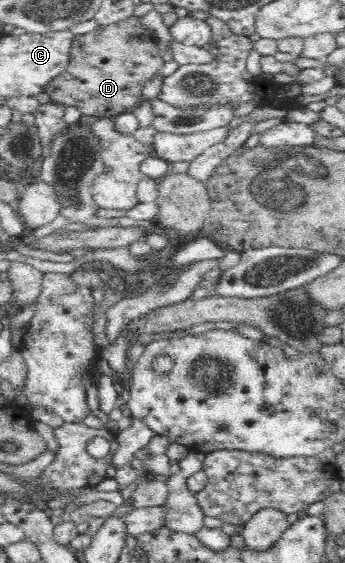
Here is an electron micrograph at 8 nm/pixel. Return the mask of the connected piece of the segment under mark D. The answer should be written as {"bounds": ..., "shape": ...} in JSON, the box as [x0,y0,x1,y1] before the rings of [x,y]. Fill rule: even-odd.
{"bounds":[45,16,165,119],"shape":[[[131,16],[111,25],[99,26],[91,33],[76,35],[73,40],[71,57],[67,69],[60,76],[53,78],[45,87],[51,101],[77,107],[82,115],[95,115],[100,118],[115,119],[120,114],[132,111],[144,99],[141,95],[145,83],[160,76],[165,63],[155,39],[153,29],[141,22],[141,17]]]}

